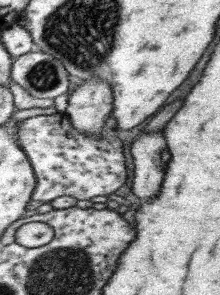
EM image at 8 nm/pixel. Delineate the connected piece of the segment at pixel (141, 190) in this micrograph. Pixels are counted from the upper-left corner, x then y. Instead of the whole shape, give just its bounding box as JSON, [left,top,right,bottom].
[129,131,165,204]

